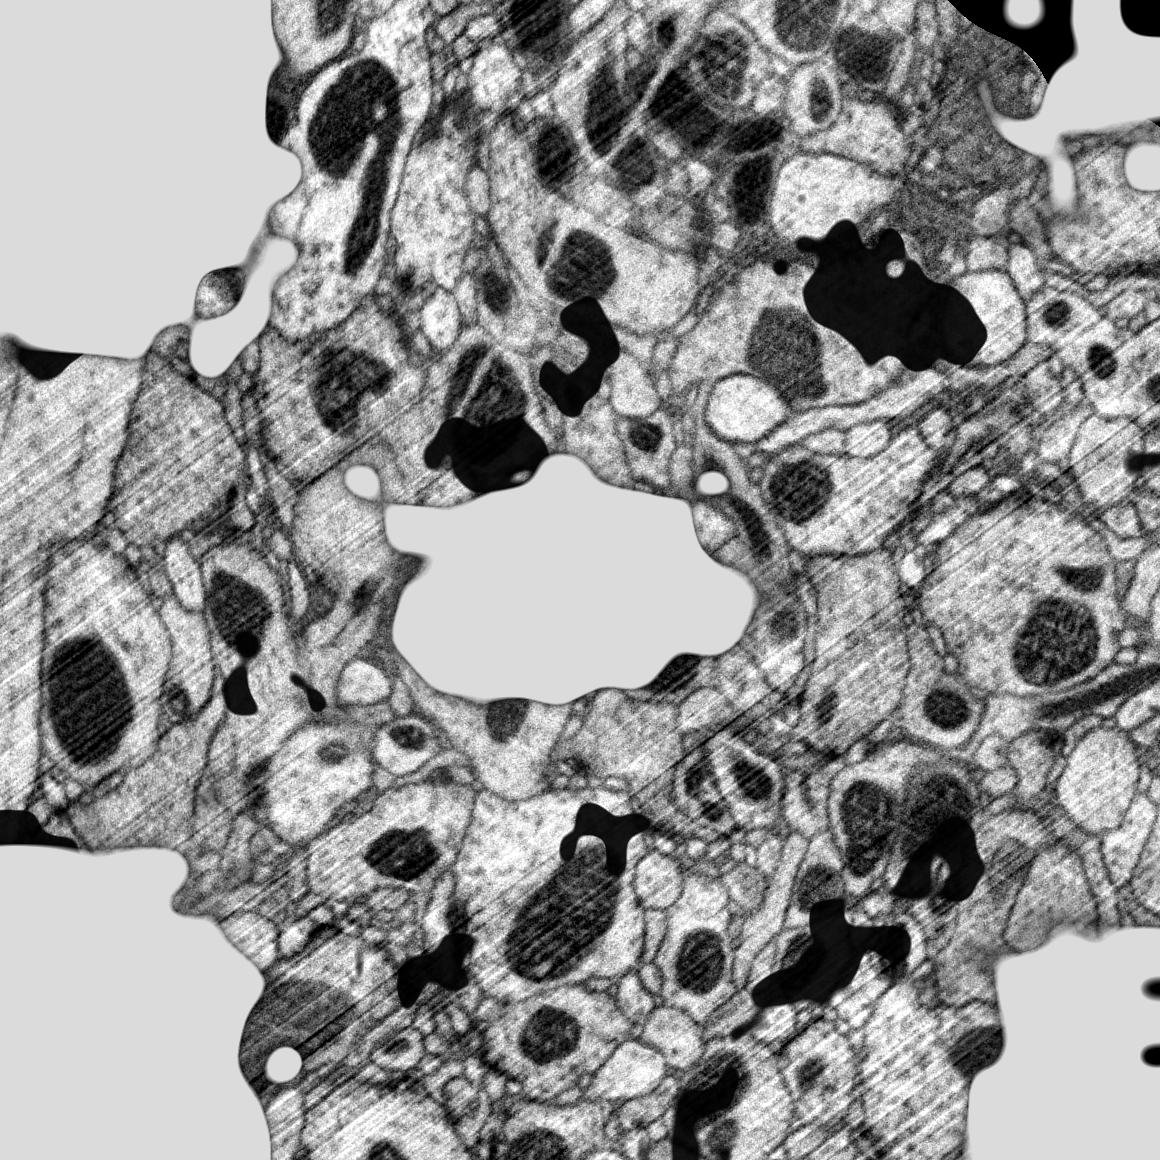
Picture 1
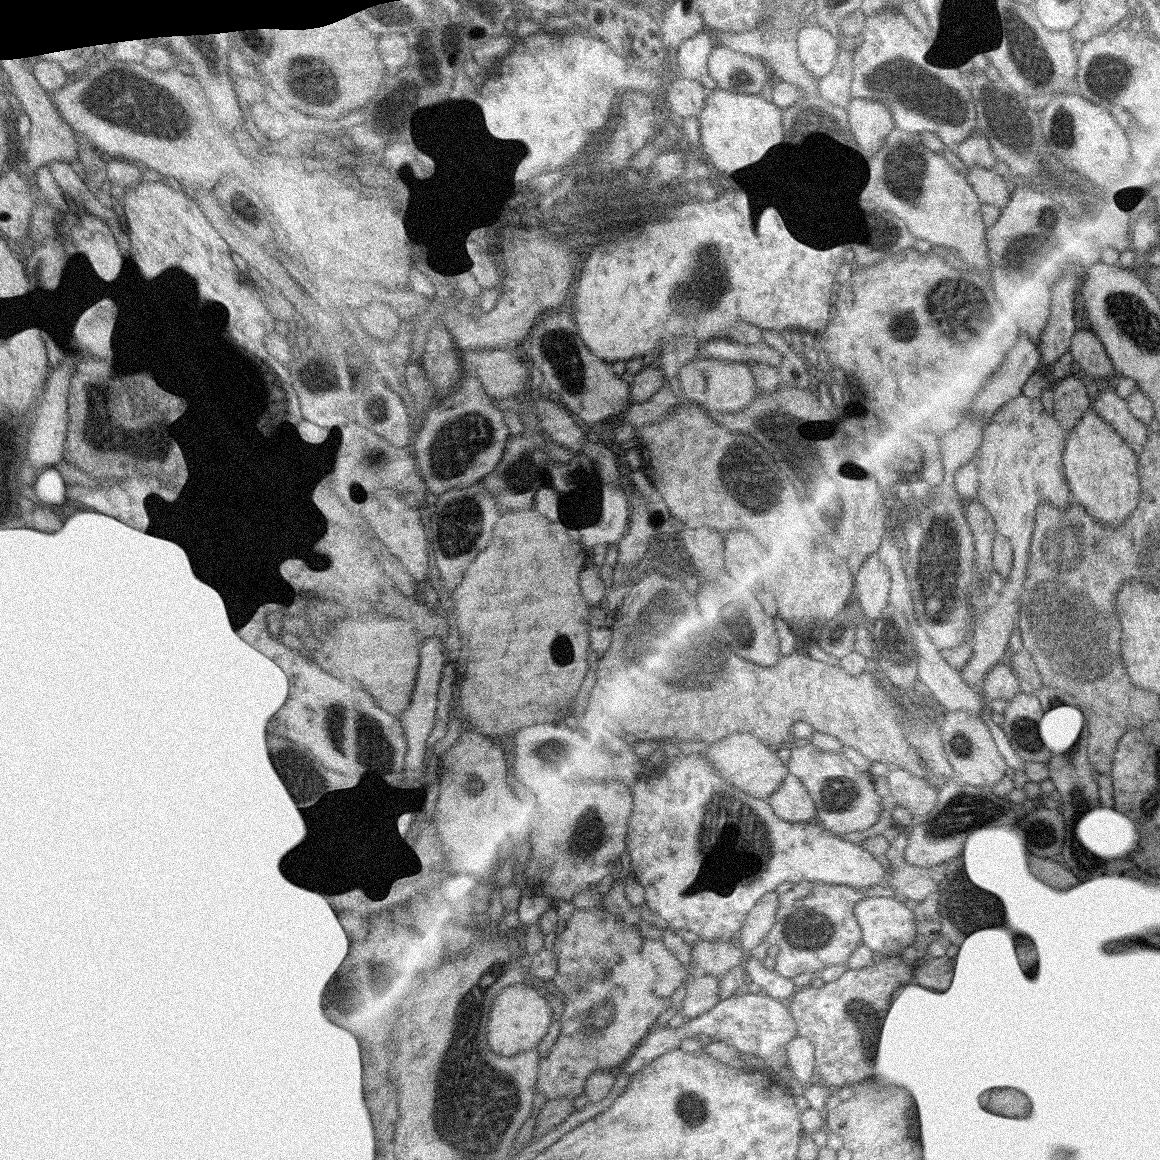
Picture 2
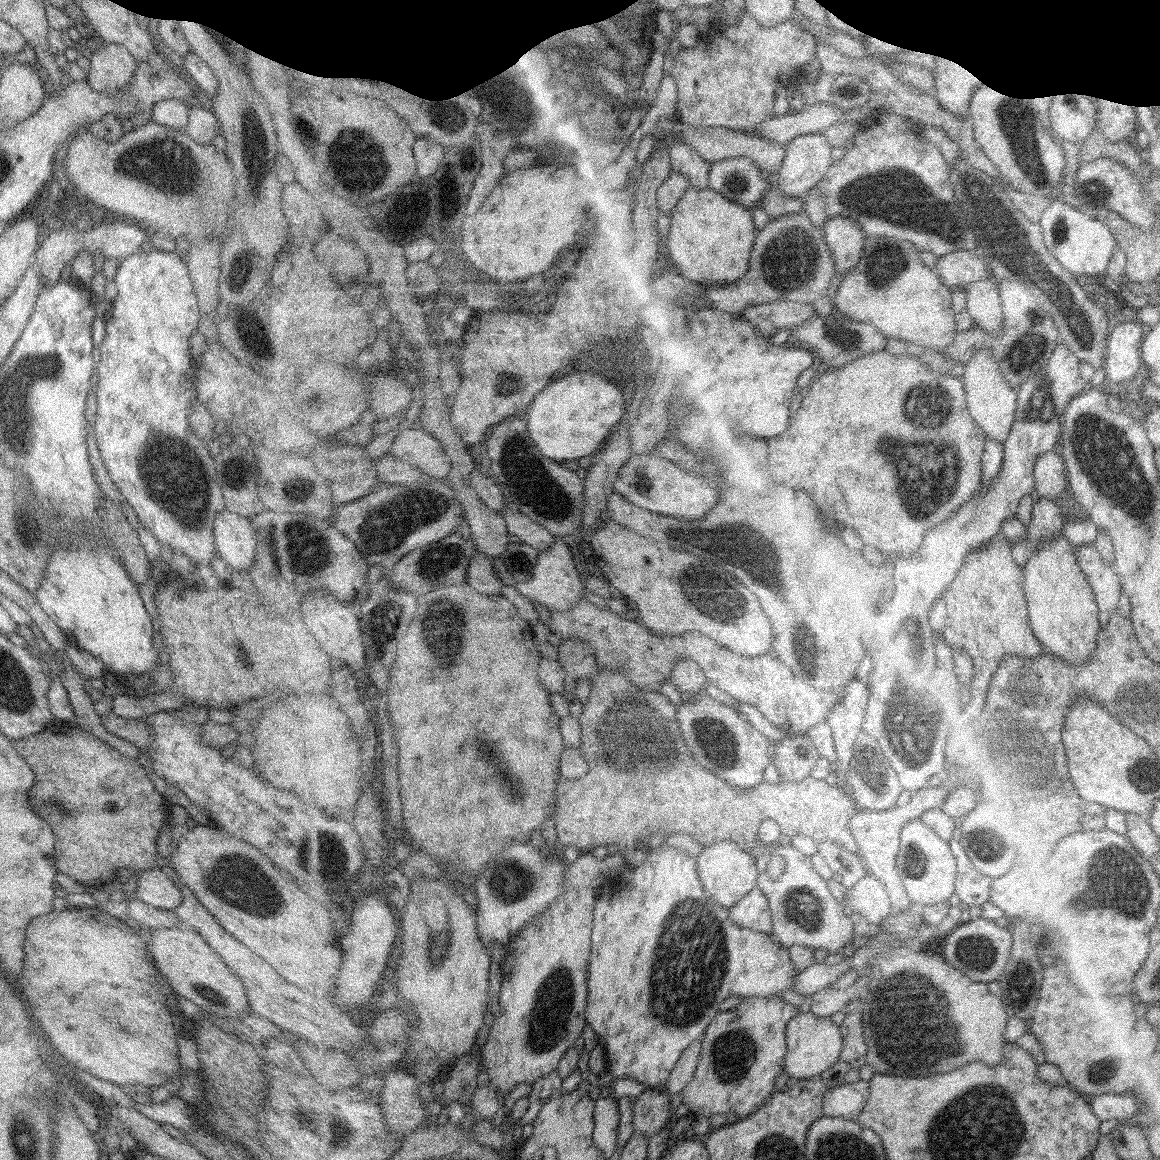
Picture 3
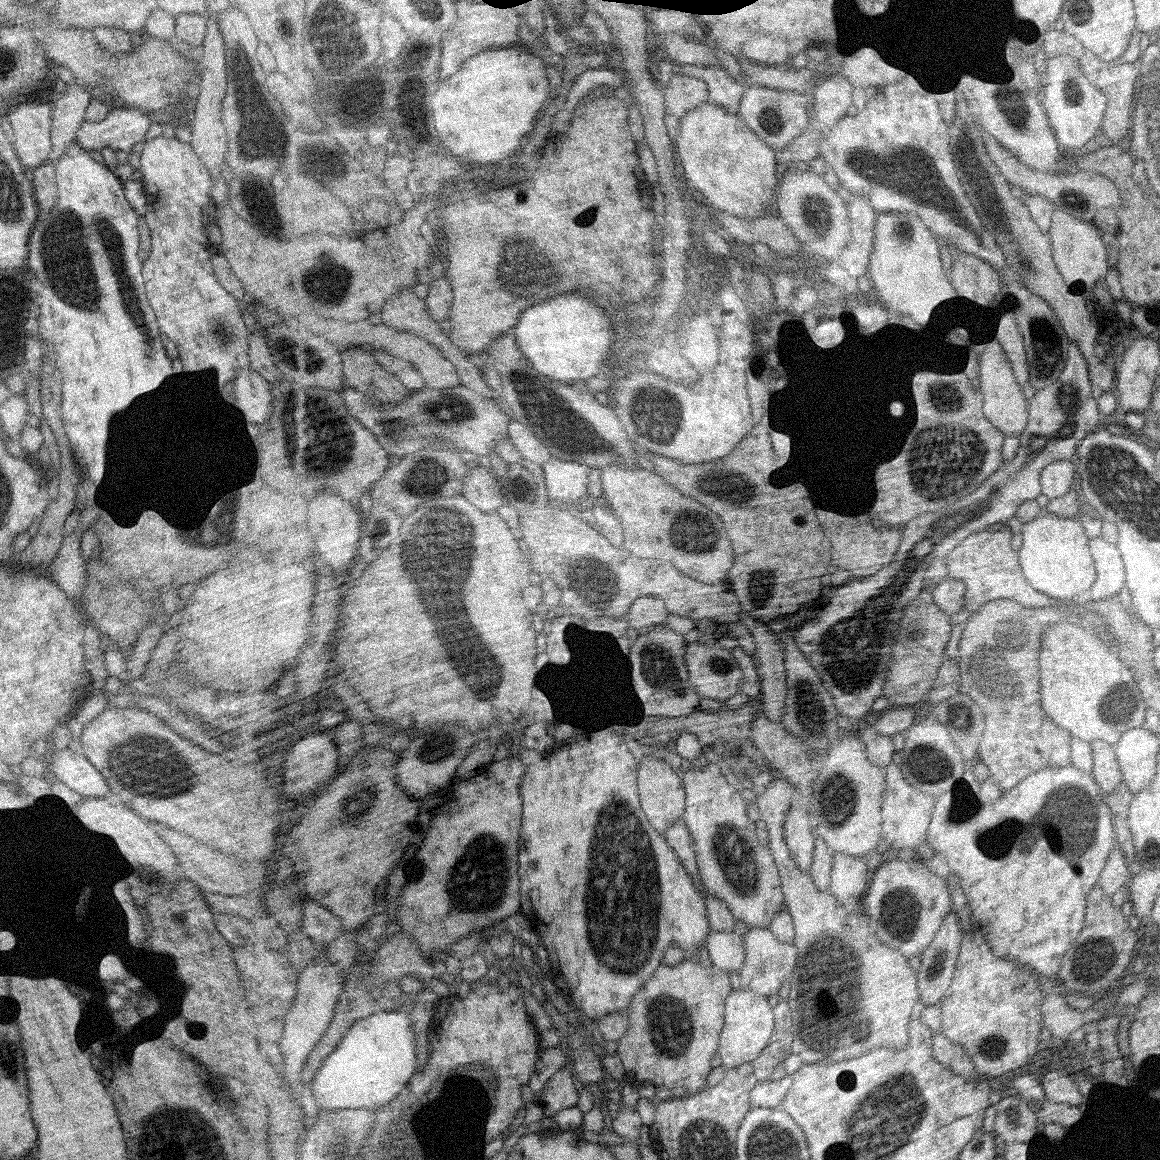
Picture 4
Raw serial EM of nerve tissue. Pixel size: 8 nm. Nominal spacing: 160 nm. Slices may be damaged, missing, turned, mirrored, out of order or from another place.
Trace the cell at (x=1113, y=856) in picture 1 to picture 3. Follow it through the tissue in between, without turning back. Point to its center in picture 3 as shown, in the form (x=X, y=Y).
(x=1105, y=585)

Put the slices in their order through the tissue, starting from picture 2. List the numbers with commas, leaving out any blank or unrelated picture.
2, 3, 4, 1

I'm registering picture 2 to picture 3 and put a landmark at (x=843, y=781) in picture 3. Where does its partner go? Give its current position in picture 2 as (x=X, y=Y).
(x=868, y=666)

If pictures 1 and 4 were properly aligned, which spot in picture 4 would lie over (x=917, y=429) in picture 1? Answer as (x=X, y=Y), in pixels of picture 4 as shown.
(x=721, y=302)

